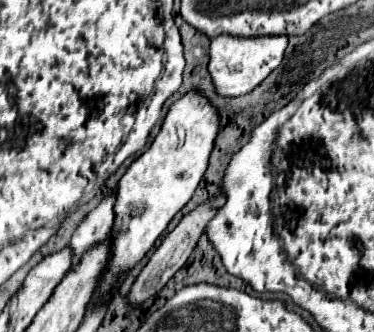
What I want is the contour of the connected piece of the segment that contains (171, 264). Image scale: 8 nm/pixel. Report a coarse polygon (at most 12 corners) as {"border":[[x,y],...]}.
{"border":[[222,189],[164,237],[130,299],[142,303],[188,261],[208,221],[226,203]]}

